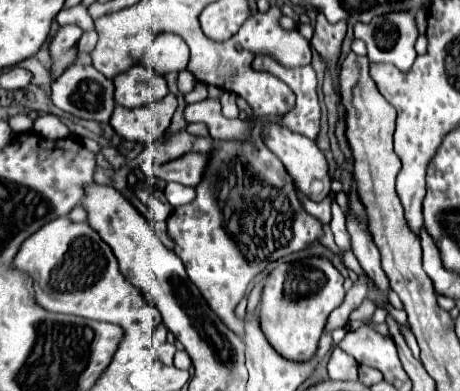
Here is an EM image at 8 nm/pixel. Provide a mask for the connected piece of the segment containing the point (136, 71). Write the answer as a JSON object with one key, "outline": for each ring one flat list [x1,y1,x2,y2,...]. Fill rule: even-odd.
{"outline":[[133,66,113,78,115,102,125,108,137,108,161,100,167,94,165,78,145,66]]}

